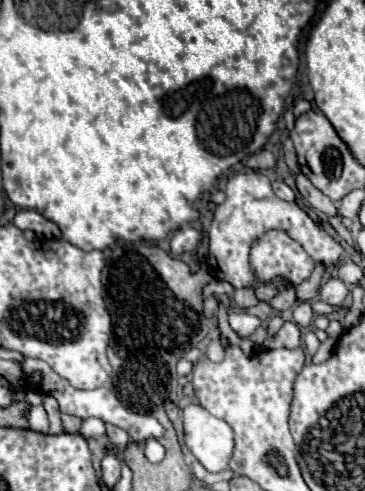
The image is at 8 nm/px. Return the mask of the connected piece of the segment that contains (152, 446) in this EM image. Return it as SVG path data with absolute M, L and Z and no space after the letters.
M147 440L145 454L147 454L149 460L153 460L153 462L161 462L163 456L165 456L165 448L163 448L157 440Z

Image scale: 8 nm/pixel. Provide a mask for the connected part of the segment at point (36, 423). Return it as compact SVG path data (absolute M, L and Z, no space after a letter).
M41 406L31 408L29 426L31 426L31 430L37 430L37 432L47 432L49 430L49 420L45 416L45 408L41 408Z

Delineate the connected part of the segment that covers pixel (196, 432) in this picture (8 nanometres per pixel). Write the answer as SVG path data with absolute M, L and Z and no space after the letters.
M189 404L183 414L185 444L189 446L193 456L209 472L225 470L235 446L231 426L225 420L209 414L199 404Z

